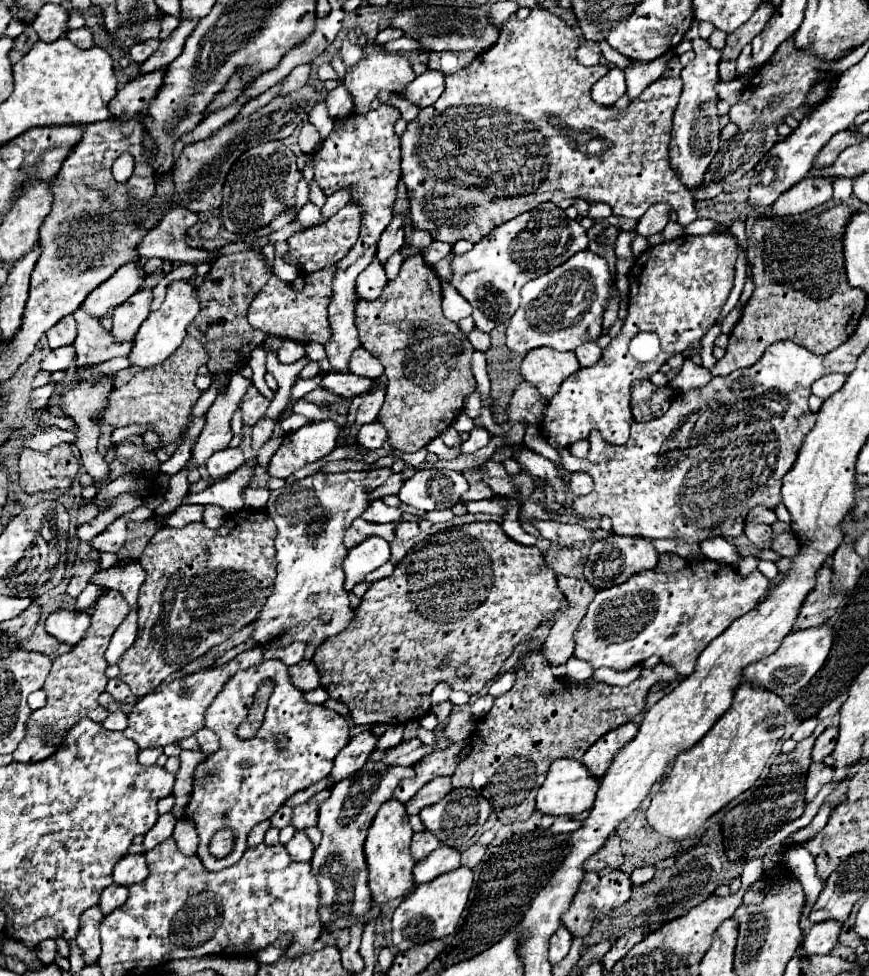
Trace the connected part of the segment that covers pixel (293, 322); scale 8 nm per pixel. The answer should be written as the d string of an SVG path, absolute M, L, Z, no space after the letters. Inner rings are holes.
M328 266L320 272L314 272L312 276L304 276L306 286L302 292L294 292L290 284L278 280L272 276L268 284L264 286L264 292L252 300L252 308L248 312L248 322L266 332L276 334L280 338L290 338L296 342L320 342L326 344L330 336L330 324L328 324L328 304L330 304L330 286L332 278L336 274L336 266Z

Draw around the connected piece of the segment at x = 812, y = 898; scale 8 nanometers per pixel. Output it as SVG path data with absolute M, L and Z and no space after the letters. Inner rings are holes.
M796 844L792 848L788 848L784 852L784 868L794 874L802 886L804 886L804 892L806 892L806 906L804 906L804 914L802 914L802 922L808 920L808 912L812 908L812 904L816 902L818 898L818 892L824 888L822 880L816 876L816 866L814 866L814 858L812 854L802 846L802 844Z

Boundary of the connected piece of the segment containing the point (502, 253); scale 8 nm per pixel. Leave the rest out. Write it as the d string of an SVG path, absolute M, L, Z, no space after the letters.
M544 202L508 224L494 228L492 234L478 242L470 252L456 256L452 260L452 278L448 284L472 304L476 328L492 332L516 312L520 290L526 282L564 264L564 260L586 248L588 236L584 234L584 228L576 220L570 220L562 208L556 208L556 204Z

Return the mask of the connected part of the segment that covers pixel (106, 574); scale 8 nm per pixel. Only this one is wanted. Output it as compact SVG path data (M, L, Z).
M132 562L132 564L126 564L122 568L118 566L112 566L110 570L102 570L102 572L96 572L92 578L90 578L92 584L100 586L100 588L112 588L112 590L118 590L132 608L136 608L136 598L138 598L138 588L140 584L144 582L144 570L138 562Z

